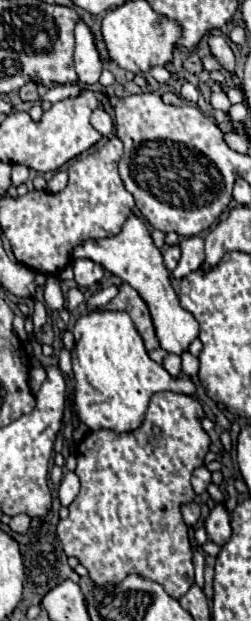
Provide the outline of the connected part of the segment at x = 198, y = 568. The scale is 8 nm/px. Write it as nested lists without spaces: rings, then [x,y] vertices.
[[[195,550],[193,552],[193,564],[195,564],[195,582],[197,582],[197,586],[201,586],[203,588],[203,564],[205,564],[205,558],[203,558],[203,552],[199,552],[199,550]]]

